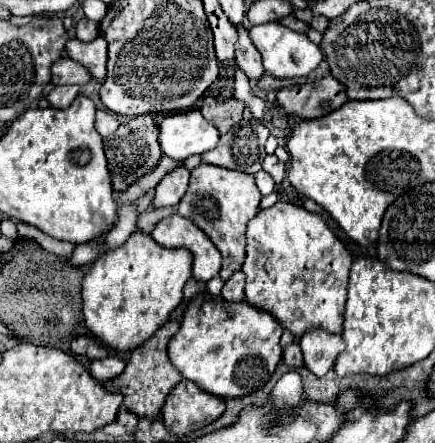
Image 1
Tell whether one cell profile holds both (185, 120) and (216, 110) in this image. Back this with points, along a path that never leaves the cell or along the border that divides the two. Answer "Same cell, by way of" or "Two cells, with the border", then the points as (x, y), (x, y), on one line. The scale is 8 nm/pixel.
Two cells, with the border (199, 109), (200, 113), (204, 116), (204, 119), (207, 119), (210, 123), (213, 123), (214, 127), (216, 127), (216, 129), (221, 134)

